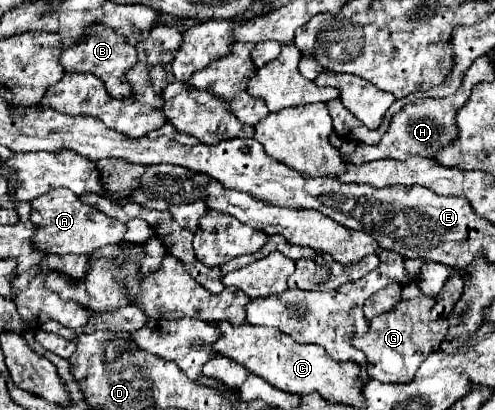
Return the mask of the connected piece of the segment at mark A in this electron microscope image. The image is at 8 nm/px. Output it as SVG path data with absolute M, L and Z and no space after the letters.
M54 189L48 191L46 195L40 195L38 199L30 201L32 213L30 221L38 227L34 235L34 249L42 253L56 253L56 255L66 255L66 253L84 253L90 255L96 249L110 245L110 243L122 243L126 225L110 219L108 215L102 215L90 205L84 205L70 189Z

